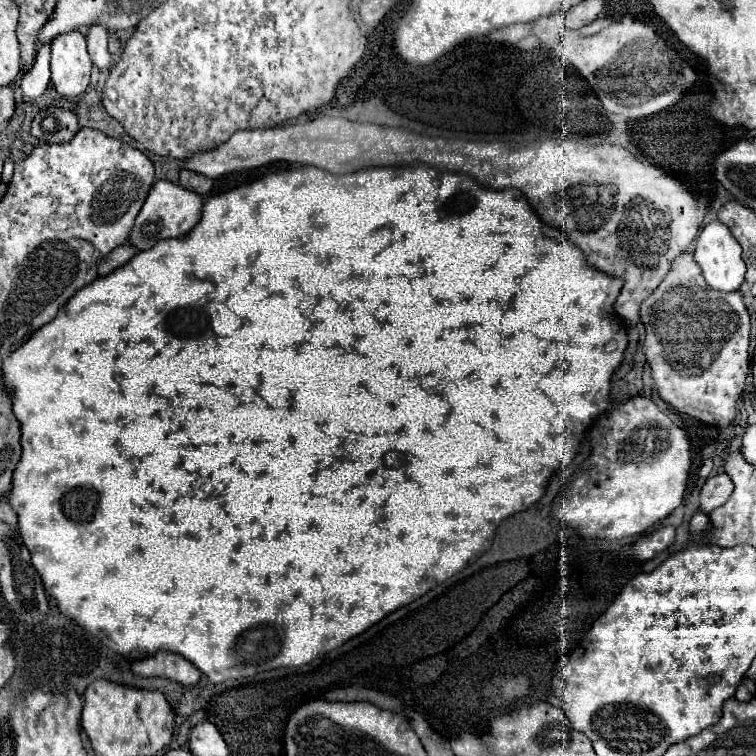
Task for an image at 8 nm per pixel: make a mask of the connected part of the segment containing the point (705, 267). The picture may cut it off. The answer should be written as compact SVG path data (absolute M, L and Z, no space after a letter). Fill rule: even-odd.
M713 219L711 223L705 225L701 235L697 237L697 247L695 247L693 257L699 263L703 271L703 279L707 281L707 285L711 285L711 289L721 291L721 293L731 293L739 289L745 277L745 261L743 261L742 251L741 245L731 235L731 231L717 219Z

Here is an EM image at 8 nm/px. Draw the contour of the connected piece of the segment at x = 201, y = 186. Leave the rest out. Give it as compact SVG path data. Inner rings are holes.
M183 169L181 171L181 177L179 177L179 183L195 193L201 193L201 195L207 195L213 187L213 181L209 177L203 177L201 173L195 173L195 171L187 171Z

